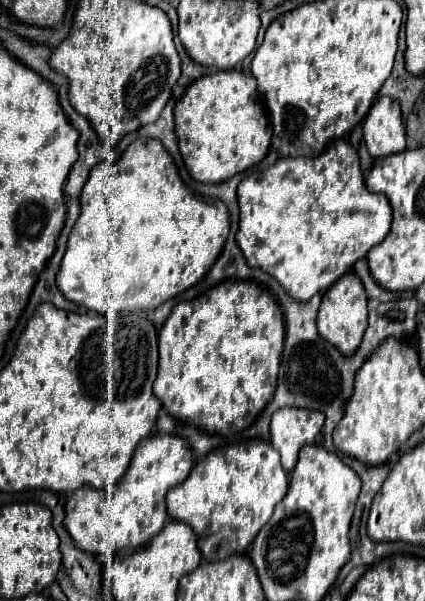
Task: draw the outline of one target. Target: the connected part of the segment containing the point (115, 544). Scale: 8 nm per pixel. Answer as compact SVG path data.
M157 433L137 445L129 471L111 491L97 491L85 487L75 491L65 505L65 527L75 545L92 555L114 555L125 547L145 545L155 537L167 519L165 495L171 487L189 477L193 467L193 453L185 439L177 435Z

